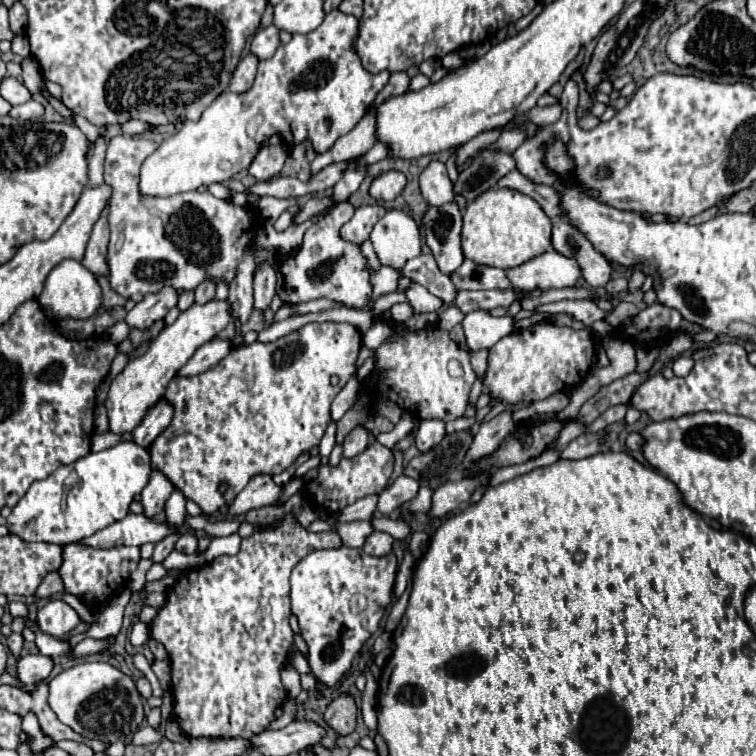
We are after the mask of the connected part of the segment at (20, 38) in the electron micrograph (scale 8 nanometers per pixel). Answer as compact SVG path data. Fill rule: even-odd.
M24 34L15 35L11 42L11 50L14 54L26 57L30 55L28 38Z

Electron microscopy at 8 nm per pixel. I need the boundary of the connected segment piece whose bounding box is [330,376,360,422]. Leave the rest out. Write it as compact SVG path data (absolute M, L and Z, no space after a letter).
M352 376L350 382L346 384L346 388L344 388L336 398L334 398L332 408L330 408L330 416L332 416L334 422L338 422L338 420L346 414L348 408L352 408L354 398L356 398L356 394L358 394L358 388L360 388L360 382Z

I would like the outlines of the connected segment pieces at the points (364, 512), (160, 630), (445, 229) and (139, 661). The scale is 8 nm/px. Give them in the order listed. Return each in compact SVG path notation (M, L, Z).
M372 494L372 496L366 496L366 498L360 498L358 502L354 504L348 504L338 520L340 522L352 522L352 520L370 520L374 510L376 510L376 502L378 502L378 494Z
M286 514L282 522L276 522L272 526L266 526L262 530L258 530L256 534L252 534L250 538L244 538L242 540L242 548L236 556L220 556L200 568L194 568L194 570L188 570L188 572L182 572L176 586L168 592L168 598L166 598L166 604L162 606L162 610L158 612L158 616L152 620L150 624L150 630L152 630L152 638L158 640L170 654L170 660L172 660L172 694L174 694L174 716L180 724L180 728L192 736L192 738L250 738L262 730L268 728L268 724L276 718L274 712L286 702L288 694L280 682L280 670L282 666L286 664L288 660L288 650L294 648L294 642L292 642L292 628L290 628L290 572L292 568L306 556L310 554L312 550L320 550L320 548L338 548L342 546L340 542L340 536L336 532L308 532L306 528L302 528L296 518L292 514Z
M456 202L426 208L422 216L422 236L444 274L452 274L464 260L460 248L460 230L462 212Z
M134 654L132 660L134 660L134 666L150 680L150 684L152 684L152 688L154 688L154 696L162 696L164 690L160 688L160 684L158 684L158 680L156 680L156 676L154 676L154 672L152 672L152 668L150 668L146 656L144 656L144 654Z

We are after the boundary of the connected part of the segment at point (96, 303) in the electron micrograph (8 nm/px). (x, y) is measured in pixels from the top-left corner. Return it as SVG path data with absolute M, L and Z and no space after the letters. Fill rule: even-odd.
M62 260L46 278L46 290L42 290L38 302L49 320L64 318L86 319L94 315L101 306L102 291L96 276L76 260Z

